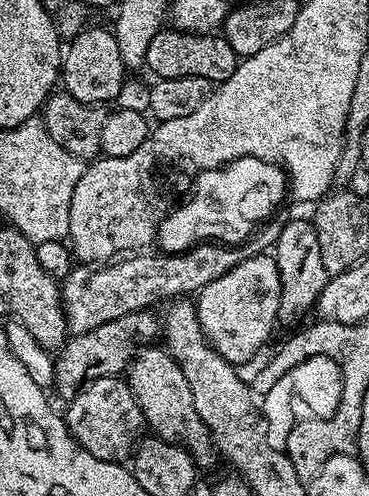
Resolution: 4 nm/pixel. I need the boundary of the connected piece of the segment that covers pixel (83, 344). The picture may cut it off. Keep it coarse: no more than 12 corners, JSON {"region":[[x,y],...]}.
{"region":[[149,309],[66,338],[55,391],[120,376],[162,334]]}

